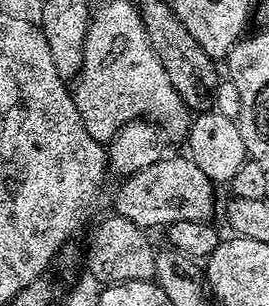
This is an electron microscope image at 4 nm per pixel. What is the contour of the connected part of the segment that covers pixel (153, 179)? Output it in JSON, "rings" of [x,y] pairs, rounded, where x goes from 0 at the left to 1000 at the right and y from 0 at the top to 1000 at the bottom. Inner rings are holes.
{"rings":[[[595,513],[569,539],[468,575],[446,598],[457,601],[428,637],[424,686],[506,729],[513,742],[617,748],[658,722],[706,716],[770,722],[788,712],[784,660],[799,650],[803,614],[784,585],[762,578],[747,552],[732,552],[732,539],[706,513],[680,513],[680,520]],[[695,637],[710,647],[710,690],[695,690]]]}

